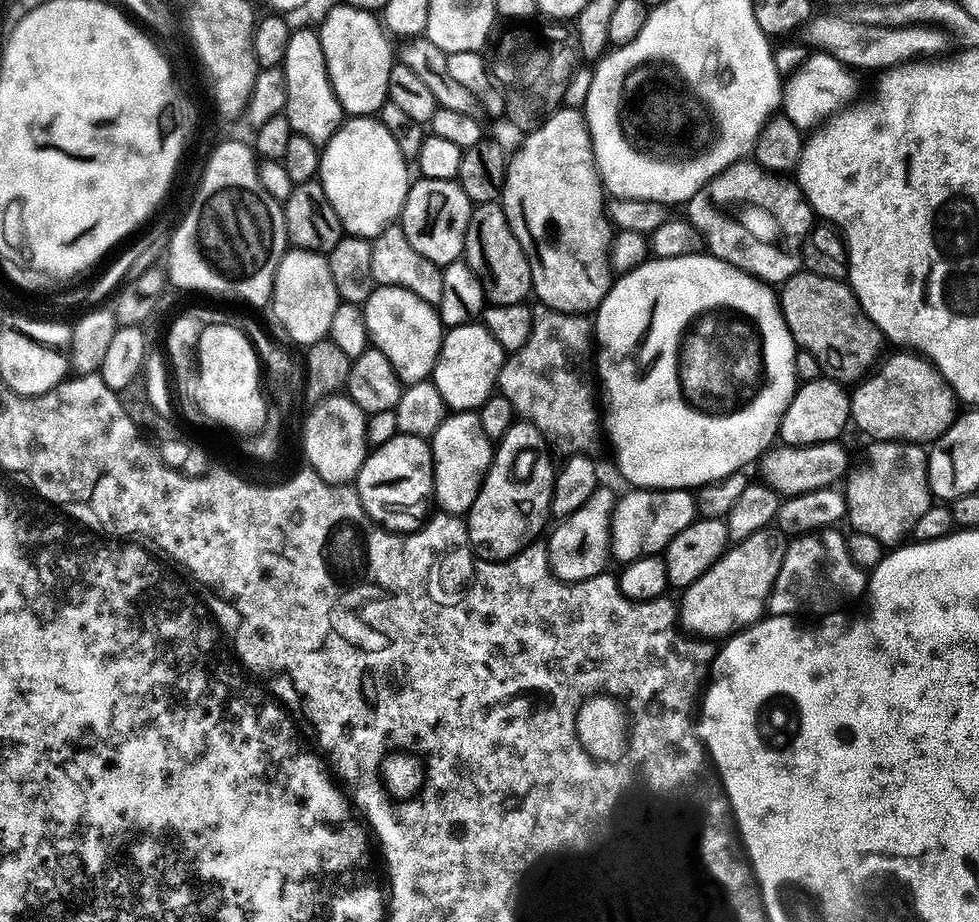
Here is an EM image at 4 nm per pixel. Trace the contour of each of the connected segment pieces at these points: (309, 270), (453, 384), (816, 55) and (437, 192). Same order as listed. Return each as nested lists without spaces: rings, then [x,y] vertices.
[[[289,247],[278,262],[270,301],[270,312],[276,315],[285,334],[301,346],[325,339],[334,318],[334,310],[338,310],[341,302],[330,274],[327,255],[312,252],[309,248]]]
[[[483,323],[460,324],[445,331],[430,379],[452,412],[471,412],[480,409],[489,396],[497,391],[505,359],[504,347]]]
[[[813,51],[793,76],[787,77],[782,88],[782,114],[801,130],[812,130],[829,117],[849,107],[857,99],[856,76],[848,65],[827,52]]]
[[[416,178],[409,183],[398,227],[404,231],[410,246],[438,265],[453,264],[464,254],[464,239],[472,217],[472,199],[464,193],[456,180]]]

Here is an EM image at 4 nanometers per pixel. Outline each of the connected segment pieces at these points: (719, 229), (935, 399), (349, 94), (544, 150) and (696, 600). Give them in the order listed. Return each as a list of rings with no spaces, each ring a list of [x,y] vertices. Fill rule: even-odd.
[[[705,188],[694,194],[688,200],[684,208],[684,214],[688,221],[695,226],[696,231],[709,252],[709,255],[718,257],[719,260],[730,262],[735,268],[750,273],[772,286],[778,286],[790,279],[803,267],[805,240],[798,238],[792,243],[782,238],[764,238],[754,234],[744,220],[738,216],[738,212],[732,210],[732,206],[724,206],[719,201],[712,200]],[[700,196],[708,200],[708,204],[700,204]]]
[[[896,350],[893,356],[885,355],[875,371],[851,389],[850,395],[851,423],[854,428],[856,424],[858,431],[872,436],[868,438],[873,441],[931,442],[938,439],[958,415],[956,394],[946,378],[931,360],[911,350]]]
[[[350,2],[336,4],[324,16],[324,21],[318,24],[322,54],[326,58],[326,70],[332,83],[338,102],[349,117],[371,116],[375,117],[382,105],[389,103],[388,83],[390,70],[394,63],[394,44],[386,31],[381,17],[375,11],[367,8],[356,8]]]
[[[561,106],[556,109],[556,111],[552,112],[546,118],[546,122],[542,122],[542,126],[538,126],[533,130],[533,132],[527,133],[523,137],[524,145],[521,146],[520,149],[517,150],[516,153],[511,153],[510,159],[506,164],[506,171],[504,173],[504,188],[500,192],[499,205],[504,209],[504,213],[506,214],[506,222],[510,226],[510,230],[514,230],[514,238],[518,238],[520,240],[520,245],[522,246],[522,250],[528,256],[528,261],[530,262],[530,274],[532,275],[532,292],[534,296],[537,296],[539,303],[543,305],[545,308],[553,308],[554,310],[558,310],[559,312],[579,312],[581,314],[592,314],[595,313],[596,309],[600,307],[600,304],[606,298],[606,294],[612,288],[612,281],[614,279],[614,273],[612,271],[611,266],[608,265],[608,251],[610,250],[610,246],[612,245],[612,237],[614,235],[614,229],[612,227],[612,221],[608,219],[608,213],[606,211],[606,193],[604,191],[604,186],[600,182],[600,175],[596,173],[596,159],[594,158],[594,150],[592,149],[592,139],[590,138],[590,134],[588,133],[588,123],[584,121],[583,111],[579,108],[569,108],[567,106]]]
[[[772,526],[750,534],[750,538],[735,541],[724,556],[718,558],[718,562],[714,562],[714,566],[710,566],[702,578],[698,578],[698,582],[683,589],[681,596],[684,597],[678,600],[678,618],[683,627],[700,638],[727,638],[755,624],[765,615],[768,596],[778,578],[778,570],[782,570],[782,558],[788,545],[784,533]]]

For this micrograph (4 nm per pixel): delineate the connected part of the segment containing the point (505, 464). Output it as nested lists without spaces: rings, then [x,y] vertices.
[[[517,419],[508,427],[506,434],[500,437],[494,448],[490,470],[478,490],[478,498],[474,498],[474,506],[470,506],[466,513],[468,541],[472,543],[477,557],[501,562],[511,560],[539,537],[536,535],[543,530],[548,512],[553,511],[552,486],[556,483],[557,469],[552,468],[551,455],[553,453],[548,441],[529,420]]]

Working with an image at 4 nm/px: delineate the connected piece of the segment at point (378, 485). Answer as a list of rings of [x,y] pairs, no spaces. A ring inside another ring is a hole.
[[[397,434],[390,442],[372,448],[358,470],[354,487],[369,518],[381,528],[401,534],[415,532],[425,523],[428,503],[434,500],[431,443],[423,436]]]

